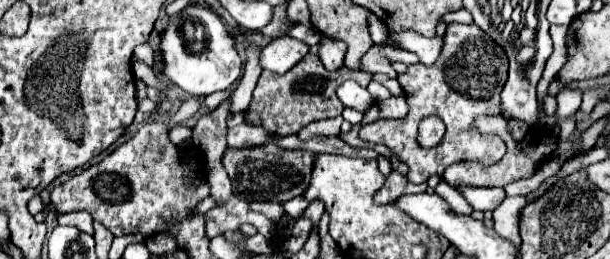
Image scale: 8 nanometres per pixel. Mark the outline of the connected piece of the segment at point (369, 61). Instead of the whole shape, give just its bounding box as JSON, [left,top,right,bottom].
[361,46,397,78]

